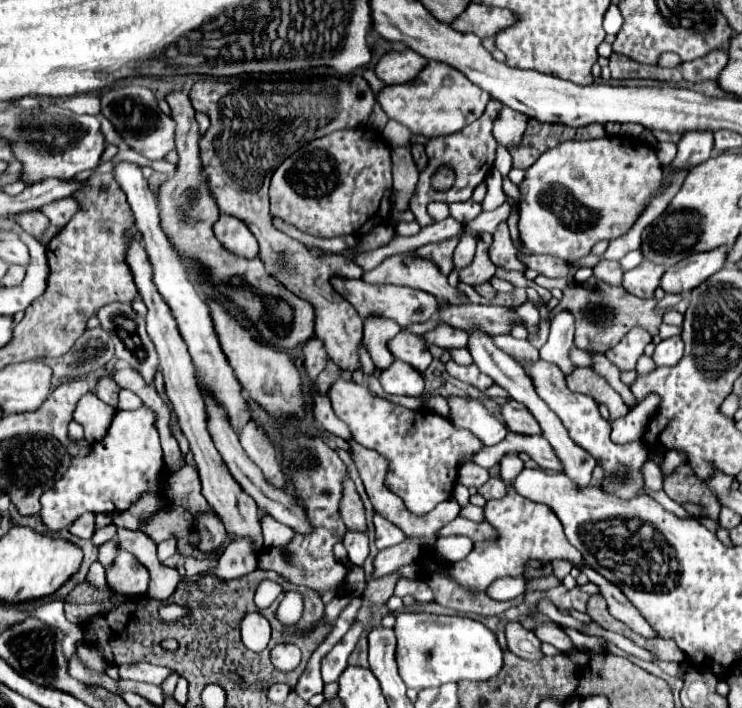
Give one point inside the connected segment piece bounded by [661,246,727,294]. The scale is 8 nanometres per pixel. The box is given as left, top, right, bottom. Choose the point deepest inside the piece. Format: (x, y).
(690, 273)

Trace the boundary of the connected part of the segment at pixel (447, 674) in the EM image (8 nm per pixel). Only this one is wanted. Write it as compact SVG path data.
M401 612L395 616L399 676L407 688L423 690L461 680L491 680L503 668L503 648L497 634L485 624L465 616L437 616L427 612Z

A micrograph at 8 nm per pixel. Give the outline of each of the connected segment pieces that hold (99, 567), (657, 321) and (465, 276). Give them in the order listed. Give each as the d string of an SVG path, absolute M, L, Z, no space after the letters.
M93 562L93 564L91 564L91 570L89 570L89 574L87 574L87 580L89 580L91 584L95 584L97 588L105 588L105 586L107 586L107 582L103 580L103 564L101 564L101 562Z
M591 276L583 284L567 288L563 292L559 306L553 308L553 314L559 310L571 310L575 314L575 346L581 350L597 350L597 352L607 352L621 338L625 338L627 332L635 326L641 326L651 336L655 336L663 322L663 312L653 310L651 300L637 298L625 292L623 286L609 286L597 280L595 276Z
M482 232L477 236L477 247L473 262L461 272L461 282L471 286L481 286L495 275L496 267L490 259L489 249L493 242L492 235Z

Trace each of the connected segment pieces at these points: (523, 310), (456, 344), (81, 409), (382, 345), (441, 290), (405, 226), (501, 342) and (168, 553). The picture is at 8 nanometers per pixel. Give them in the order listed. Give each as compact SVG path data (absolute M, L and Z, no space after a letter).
M527 300L525 304L521 304L521 306L517 308L517 314L524 321L529 336L535 335L538 330L538 322L540 321L537 306L535 306L531 300Z
M443 324L443 326L427 332L425 340L429 344L437 344L441 348L469 348L469 332L453 328L449 324Z
M87 392L75 408L73 420L77 420L79 424L83 424L85 428L85 438L89 440L89 444L95 444L99 440L105 438L111 420L113 420L115 408L107 406L105 402L101 402L95 392Z
M367 316L363 320L363 326L363 344L369 350L375 366L379 370L387 368L393 362L393 354L387 350L387 342L401 330L401 326L395 320L381 316Z
M415 250L385 258L375 270L365 272L361 280L367 284L411 286L435 294L437 298L447 298L451 304L461 304L457 288L449 286L447 276L439 270L439 266L429 258L417 256Z
M415 220L411 222L402 221L395 227L396 234L404 237L410 237L418 234L420 230L421 226Z
M501 334L501 336L493 336L495 346L499 346L505 354L509 354L511 358L515 358L517 362L535 362L539 360L539 350L533 348L527 340L517 340L509 334Z
M169 538L159 543L157 546L159 560L164 562L171 557L177 550L177 541L175 538Z

